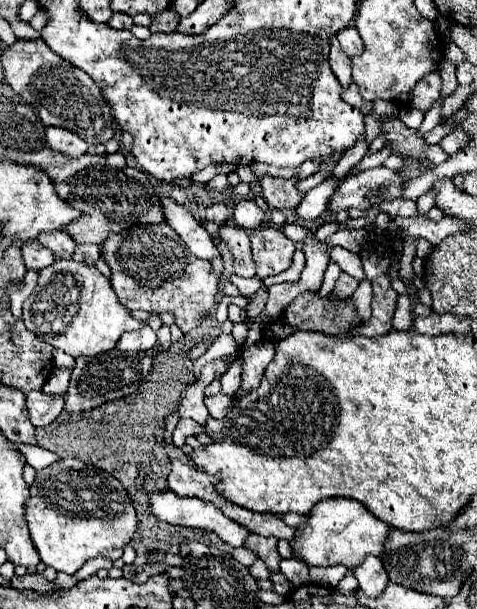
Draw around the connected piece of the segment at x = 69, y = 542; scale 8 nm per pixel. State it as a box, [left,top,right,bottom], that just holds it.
[25,458,137,574]

